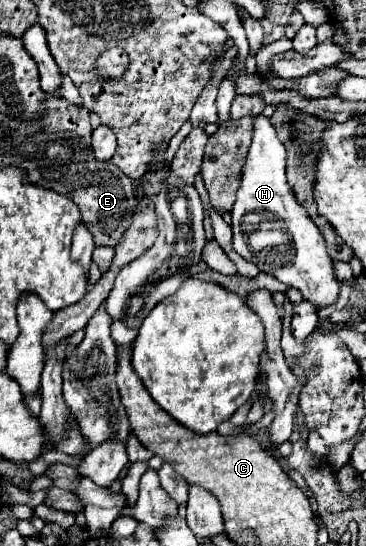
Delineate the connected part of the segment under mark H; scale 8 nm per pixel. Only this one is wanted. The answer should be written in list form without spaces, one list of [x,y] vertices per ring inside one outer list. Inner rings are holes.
[[[253,117],[253,143],[243,167],[241,187],[237,191],[237,201],[231,211],[233,217],[233,249],[247,261],[253,261],[263,273],[273,275],[281,283],[301,291],[313,307],[335,305],[341,289],[341,281],[335,275],[333,261],[327,255],[325,239],[319,233],[313,219],[297,203],[293,187],[285,177],[285,147],[279,141],[273,125],[267,117]],[[259,231],[281,231],[287,235],[287,247],[251,247],[249,239]]]

